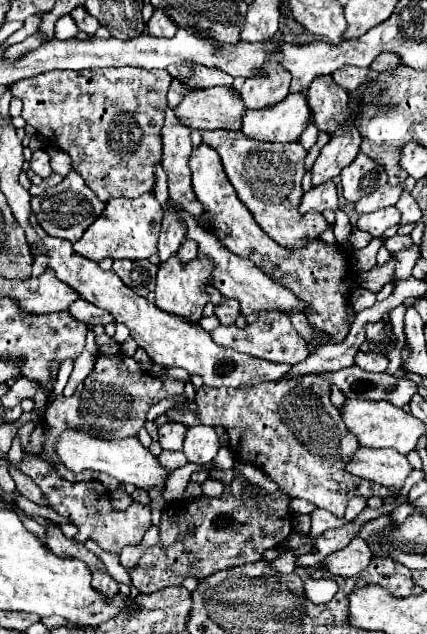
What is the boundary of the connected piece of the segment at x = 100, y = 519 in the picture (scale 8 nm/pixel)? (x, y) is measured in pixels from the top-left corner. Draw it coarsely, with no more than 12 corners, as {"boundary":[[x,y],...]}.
{"boundary":[[25,457],[19,469],[47,505],[119,555],[139,545],[151,509],[133,503],[113,511],[101,483],[69,483],[53,465]]}

